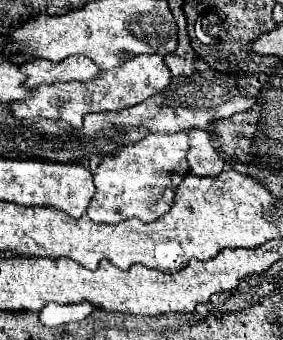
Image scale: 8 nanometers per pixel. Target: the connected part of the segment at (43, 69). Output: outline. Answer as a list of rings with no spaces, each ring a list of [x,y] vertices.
[[[69,56],[63,62],[51,62],[51,60],[31,60],[25,62],[21,72],[27,76],[25,80],[25,88],[33,90],[41,84],[55,84],[55,82],[71,82],[71,80],[79,80],[79,82],[89,82],[93,78],[101,76],[101,68],[97,68],[97,64],[93,64],[93,60],[89,60],[87,56]]]

